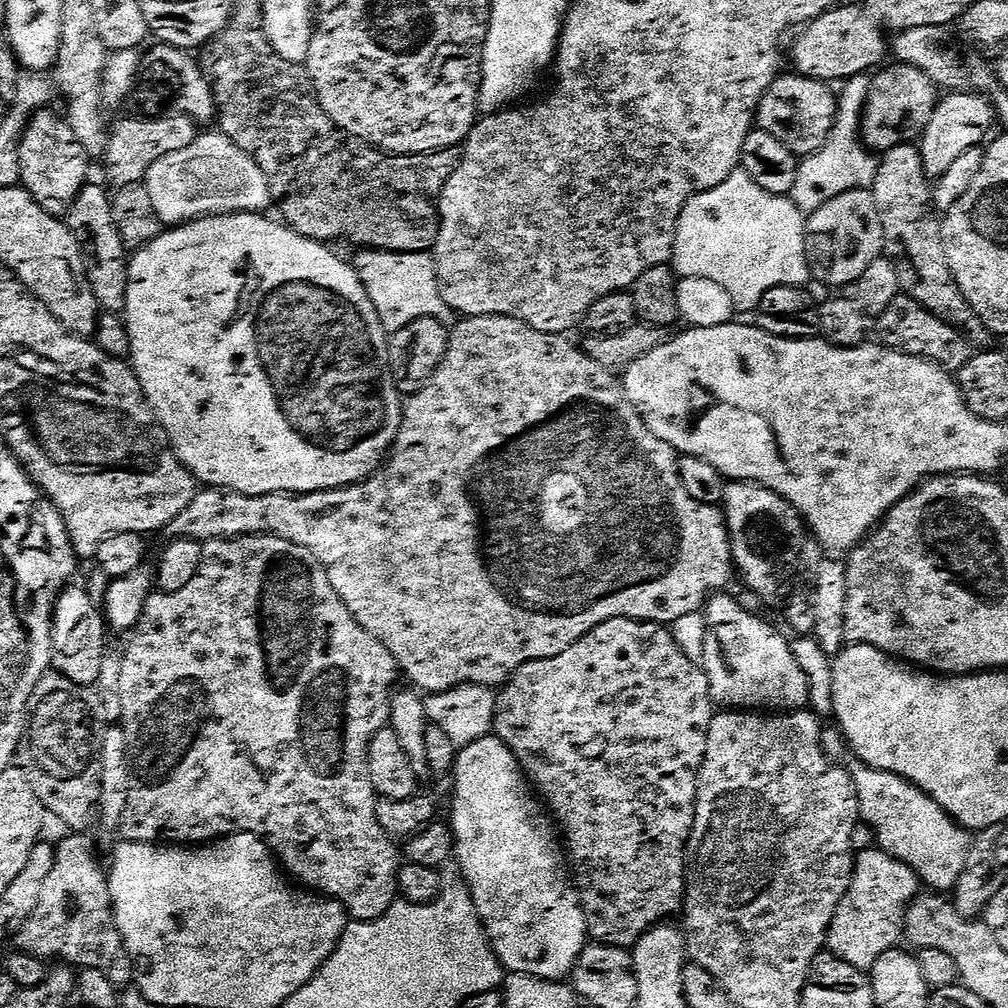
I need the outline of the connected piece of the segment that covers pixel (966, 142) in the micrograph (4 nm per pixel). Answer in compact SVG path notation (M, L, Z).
M953 92L945 97L945 100L943 97L937 103L934 118L930 118L930 126L926 126L918 141L922 166L929 181L932 182L940 180L942 174L950 170L950 165L960 155L966 154L966 150L981 147L985 143L984 132L990 131L992 124L994 128L994 113L979 95L970 92Z

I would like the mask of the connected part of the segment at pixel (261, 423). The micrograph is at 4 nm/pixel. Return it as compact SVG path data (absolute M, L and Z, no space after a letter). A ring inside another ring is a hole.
M233 212L227 216L203 216L201 220L191 220L188 224L169 227L161 231L160 236L154 242L150 242L144 248L139 249L128 261L128 289L126 290L126 306L122 313L122 319L126 330L130 334L130 350L132 351L130 363L135 372L138 382L142 386L144 396L152 407L156 419L164 430L172 451L180 461L192 472L201 485L209 488L219 488L225 492L241 492L244 496L265 496L266 494L303 494L306 492L325 492L335 488L348 488L352 484L359 484L361 480L367 480L377 468L381 467L382 461L392 451L392 443L400 429L400 417L402 415L402 397L400 391L394 386L394 378L390 378L390 366L388 365L388 336L384 331L382 322L378 318L378 310L374 302L370 302L368 292L360 275L356 273L351 263L343 264L332 253L333 249L326 244L320 244L316 240L307 240L306 237L297 234L294 229L283 223L271 224L269 217L264 214L252 212Z

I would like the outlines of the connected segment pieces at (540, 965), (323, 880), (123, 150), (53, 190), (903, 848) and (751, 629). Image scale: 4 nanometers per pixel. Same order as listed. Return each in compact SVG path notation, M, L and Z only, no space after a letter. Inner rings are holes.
M489 734L478 738L478 742L470 742L463 745L457 751L456 767L452 778L452 792L456 795L452 800L452 817L450 817L452 833L456 839L454 860L455 863L460 863L458 871L464 883L468 886L468 893L472 896L476 912L480 915L480 922L488 934L492 951L495 952L497 958L500 959L501 965L508 972L530 974L534 978L542 978L543 980L563 981L565 978L571 977L576 960L582 955L586 941L589 939L586 918L580 905L580 893L576 891L573 881L570 879L570 868L566 863L566 852L558 839L557 829L554 824L554 829L552 829L552 824L548 821L550 819L549 813L542 807L541 801L534 795L533 789L530 787L524 773L521 772L518 758L495 734Z
M239 536L233 540L209 540L204 544L204 549L202 550L202 566L198 566L198 574L194 574L194 579L185 588L177 592L161 592L156 590L153 591L151 596L146 598L146 606L142 610L142 618L136 624L130 639L132 641L125 646L124 657L120 660L120 677L116 680L116 688L120 691L121 721L119 720L119 723L124 729L126 750L128 751L128 769L132 775L130 790L126 798L126 814L122 814L122 822L118 829L119 835L124 835L121 837L130 844L207 846L215 841L223 840L225 836L254 834L263 840L264 845L278 861L279 867L293 881L301 880L308 887L305 889L311 890L321 897L337 900L344 907L345 913L353 921L377 920L385 916L398 899L396 875L399 874L402 867L402 856L398 851L397 841L391 840L386 834L386 830L382 830L382 826L378 822L378 810L376 809L378 797L374 786L370 782L368 751L370 750L370 742L374 738L374 734L378 734L378 730L389 727L392 718L392 697L394 695L394 689L397 687L397 685L395 686L396 679L401 679L402 673L400 665L396 663L394 654L390 654L390 650L386 650L386 646L382 646L382 642L378 642L378 638L371 636L356 621L354 614L350 614L350 610L346 610L346 602L342 602L342 598L338 598L334 586L330 586L328 571L321 566L318 558L314 558L314 554L310 554L310 550L306 550L302 546L294 546L294 542L286 542L277 536Z
M169 114L140 119L144 120L124 120L117 128L115 125L111 129L108 149L103 154L102 163L104 163L105 176L103 179L113 189L121 190L143 185L148 179L150 166L154 166L154 162L158 162L158 158L166 158L166 154L186 150L198 135L196 121L185 116Z
M41 110L26 126L20 143L20 184L51 216L67 217L76 201L76 195L89 183L86 149L76 142L63 115L55 116L52 110Z
M863 762L851 765L850 771L858 790L861 821L871 826L872 832L876 836L876 844L895 860L900 860L906 866L914 869L921 881L927 887L928 884L932 887L929 889L940 894L951 893L955 889L962 870L966 870L966 862L972 849L973 837L970 835L969 829L960 827L952 819L950 813L942 810L942 806L938 806L938 802L934 802L932 796L924 793L917 784L902 779L896 772L883 772L877 768L869 768Z
M713 594L708 597L707 604L702 609L706 624L705 650L702 659L702 667L704 673L708 676L710 682L710 694L712 695L713 705L719 706L724 710L775 710L777 713L799 712L809 707L808 702L808 683L806 682L806 674L802 670L802 666L798 666L798 662L792 653L792 645L789 637L784 637L782 633L775 632L770 625L764 620L759 620L756 612L747 612L740 605L739 599L735 595L724 596L728 594Z

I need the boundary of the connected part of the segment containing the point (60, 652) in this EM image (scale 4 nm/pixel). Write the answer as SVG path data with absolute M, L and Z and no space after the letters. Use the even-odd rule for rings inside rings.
M65 587L52 610L52 668L70 678L70 682L92 686L104 668L106 621L87 591L72 587Z

